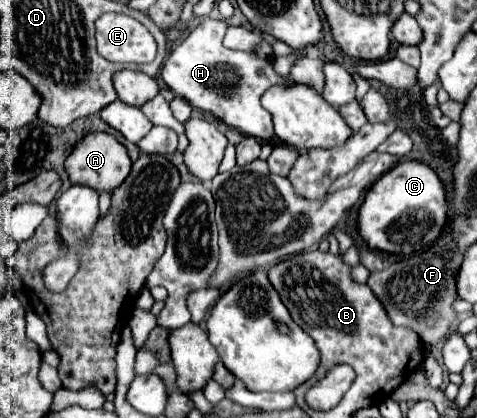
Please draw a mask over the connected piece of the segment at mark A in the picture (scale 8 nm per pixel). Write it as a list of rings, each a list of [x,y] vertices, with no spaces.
[[[95,132],[95,134],[87,134],[81,142],[77,142],[75,150],[69,154],[67,162],[65,162],[65,172],[71,180],[71,184],[81,184],[81,186],[89,186],[97,192],[109,192],[113,194],[115,188],[119,188],[119,184],[125,182],[125,178],[131,172],[131,158],[127,156],[127,150],[121,142],[117,142],[117,138],[113,138],[111,134],[105,132]]]

